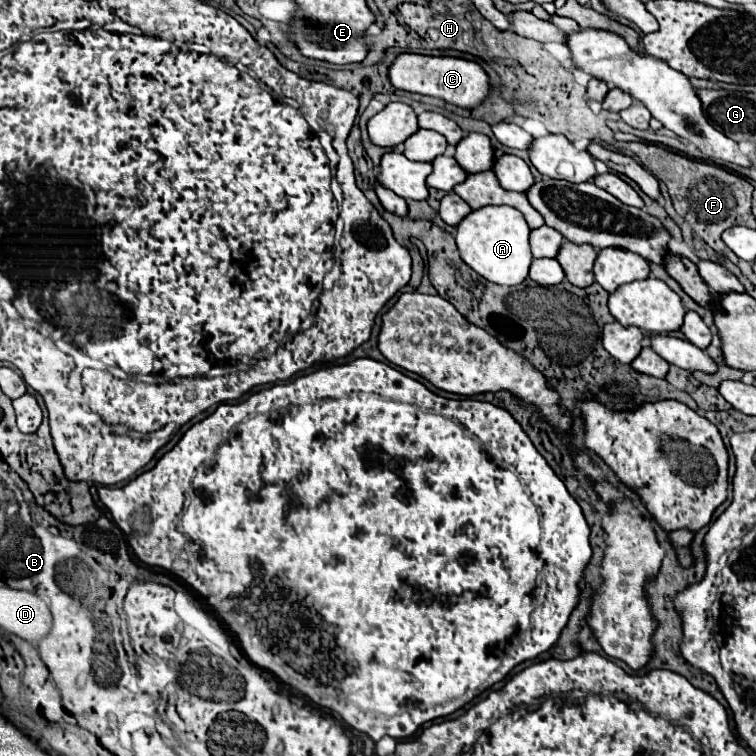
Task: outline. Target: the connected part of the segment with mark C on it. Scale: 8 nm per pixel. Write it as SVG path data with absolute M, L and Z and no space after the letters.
M399 54L393 66L389 68L391 84L395 88L417 92L433 98L441 98L449 104L461 108L475 108L479 106L489 94L489 78L483 72L481 64L463 60L463 58L449 58L449 56L421 56L421 54Z

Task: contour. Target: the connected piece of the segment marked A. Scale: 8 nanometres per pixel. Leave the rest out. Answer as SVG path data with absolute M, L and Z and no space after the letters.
M491 206L481 208L479 212L471 212L457 226L457 246L461 250L461 258L467 266L471 266L479 276L489 282L517 286L529 276L531 266L531 250L529 250L529 226L523 220L523 214L511 206Z

